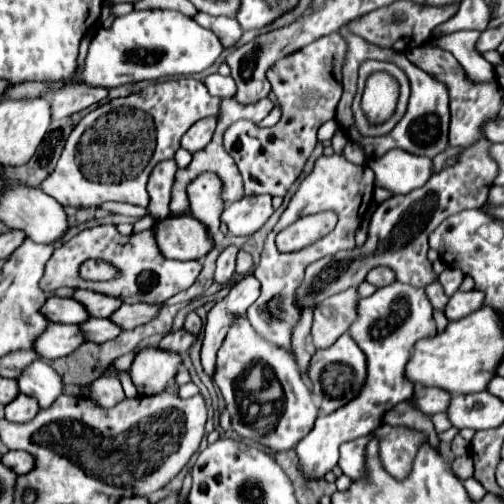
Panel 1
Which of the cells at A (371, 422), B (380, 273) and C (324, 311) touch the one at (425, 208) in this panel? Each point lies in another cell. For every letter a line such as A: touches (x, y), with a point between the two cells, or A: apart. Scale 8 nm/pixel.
A: touches (410, 284)
B: touches (382, 265)
C: touches (334, 295)

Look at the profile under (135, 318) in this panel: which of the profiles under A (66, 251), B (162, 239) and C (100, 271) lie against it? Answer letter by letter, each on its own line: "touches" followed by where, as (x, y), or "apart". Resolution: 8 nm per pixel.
A: touches (142, 302)
B: apart
C: apart

